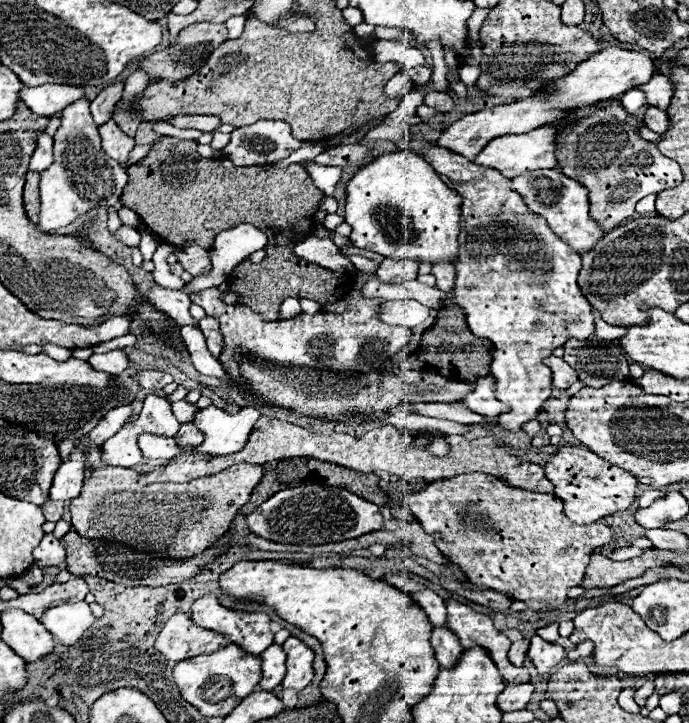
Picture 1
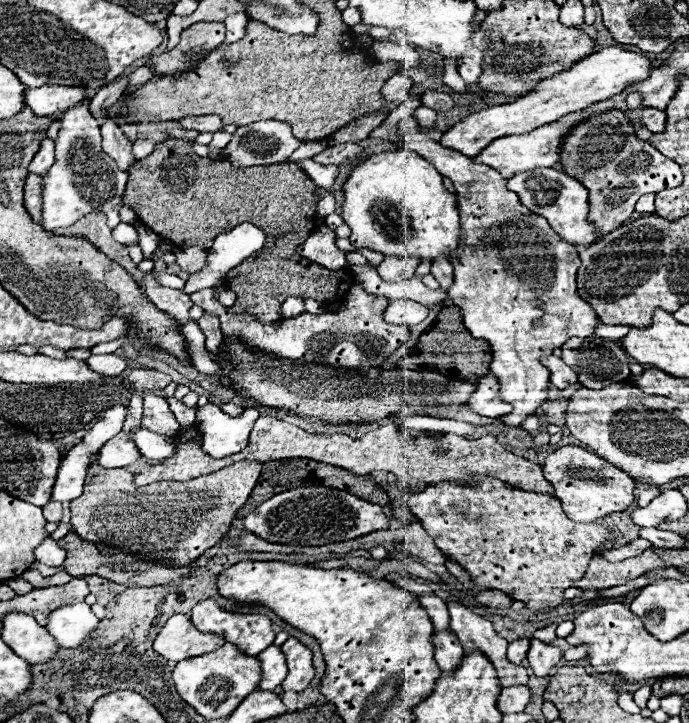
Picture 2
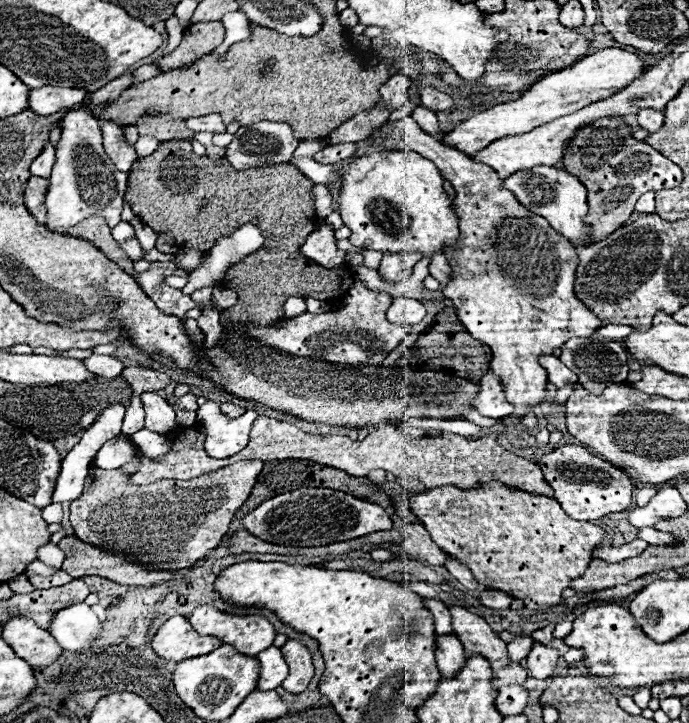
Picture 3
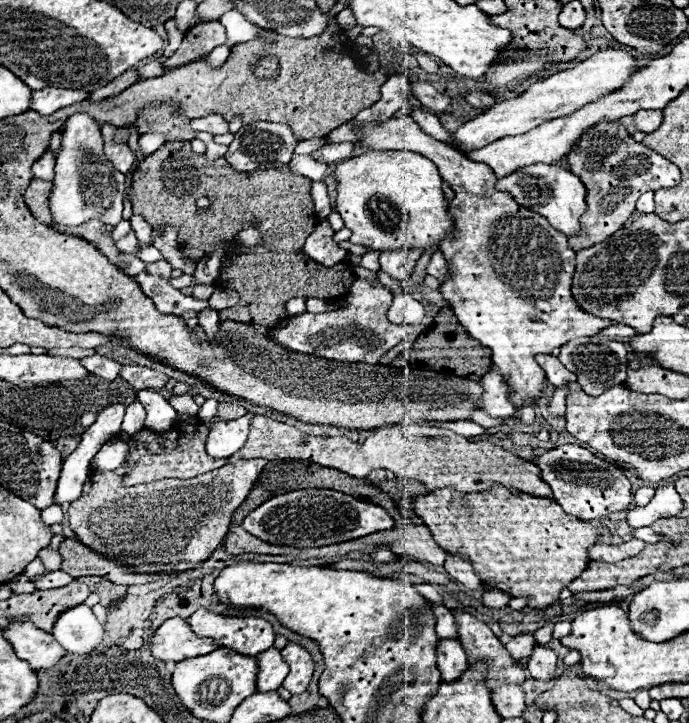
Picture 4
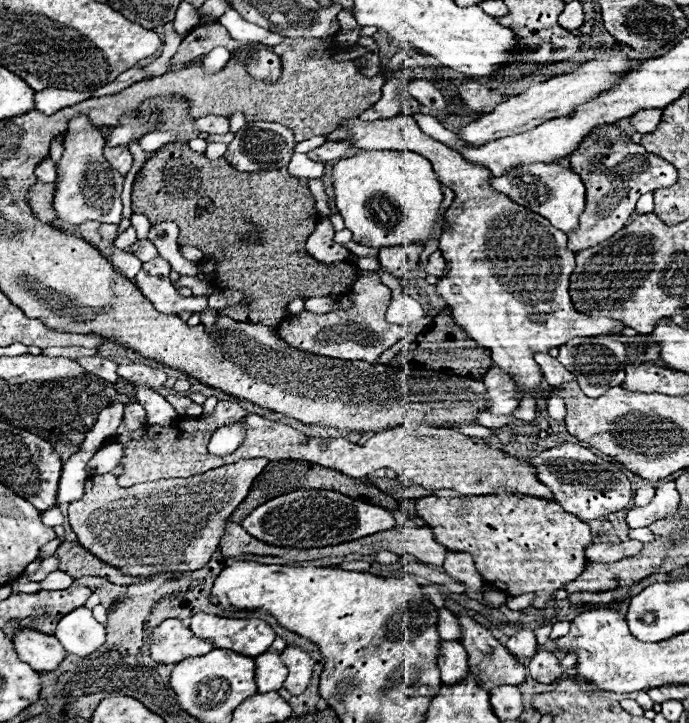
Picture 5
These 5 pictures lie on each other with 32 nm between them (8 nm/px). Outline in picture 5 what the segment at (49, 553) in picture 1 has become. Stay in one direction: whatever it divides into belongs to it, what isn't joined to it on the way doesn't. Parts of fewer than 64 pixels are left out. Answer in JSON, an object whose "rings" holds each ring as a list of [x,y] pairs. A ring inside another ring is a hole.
{"rings":[[[52,554],[52,556],[48,556],[46,560],[42,560],[42,566],[40,566],[40,570],[36,572],[36,574],[32,574],[32,576],[28,576],[26,580],[30,580],[30,582],[40,582],[46,574],[50,574],[50,572],[54,572],[58,568],[58,556],[56,554]]]}

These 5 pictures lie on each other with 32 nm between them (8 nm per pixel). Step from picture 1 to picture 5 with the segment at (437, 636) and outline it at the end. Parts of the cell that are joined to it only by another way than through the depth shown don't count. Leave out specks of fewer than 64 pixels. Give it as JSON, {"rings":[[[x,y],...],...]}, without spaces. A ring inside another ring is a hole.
{"rings":[[[442,642],[438,654],[438,668],[442,672],[442,684],[454,684],[468,672],[468,656],[460,642]]]}

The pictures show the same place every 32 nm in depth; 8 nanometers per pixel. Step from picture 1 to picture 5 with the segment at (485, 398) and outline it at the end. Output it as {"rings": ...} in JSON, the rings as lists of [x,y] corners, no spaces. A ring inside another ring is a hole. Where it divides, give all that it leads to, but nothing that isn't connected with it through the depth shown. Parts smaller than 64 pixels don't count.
{"rings":[[[490,368],[488,374],[484,376],[484,386],[486,386],[486,394],[488,394],[488,406],[486,410],[494,416],[510,416],[516,408],[518,402],[514,400],[518,396],[516,386],[512,382],[512,378],[502,372],[500,368]]]}

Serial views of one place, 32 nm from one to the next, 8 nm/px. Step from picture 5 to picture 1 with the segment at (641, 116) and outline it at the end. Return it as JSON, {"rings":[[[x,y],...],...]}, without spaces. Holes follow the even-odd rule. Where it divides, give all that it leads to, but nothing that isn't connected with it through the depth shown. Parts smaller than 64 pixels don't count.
{"rings":[[[648,108],[646,114],[644,114],[644,126],[658,132],[658,134],[664,134],[670,130],[670,118],[668,118],[668,112],[660,110],[660,108]]]}

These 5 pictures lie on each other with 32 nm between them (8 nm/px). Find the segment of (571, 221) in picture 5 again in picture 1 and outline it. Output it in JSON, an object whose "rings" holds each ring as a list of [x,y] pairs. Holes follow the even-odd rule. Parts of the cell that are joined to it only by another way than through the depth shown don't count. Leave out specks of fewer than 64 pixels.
{"rings":[[[532,170],[526,172],[522,176],[512,178],[512,188],[516,192],[520,192],[528,204],[528,208],[536,214],[542,214],[550,228],[554,230],[554,234],[558,234],[558,238],[566,244],[570,244],[578,254],[582,252],[590,252],[598,240],[604,238],[602,228],[598,226],[598,222],[594,222],[594,218],[590,218],[588,212],[588,190],[578,184],[576,180],[564,176],[558,170]]]}

